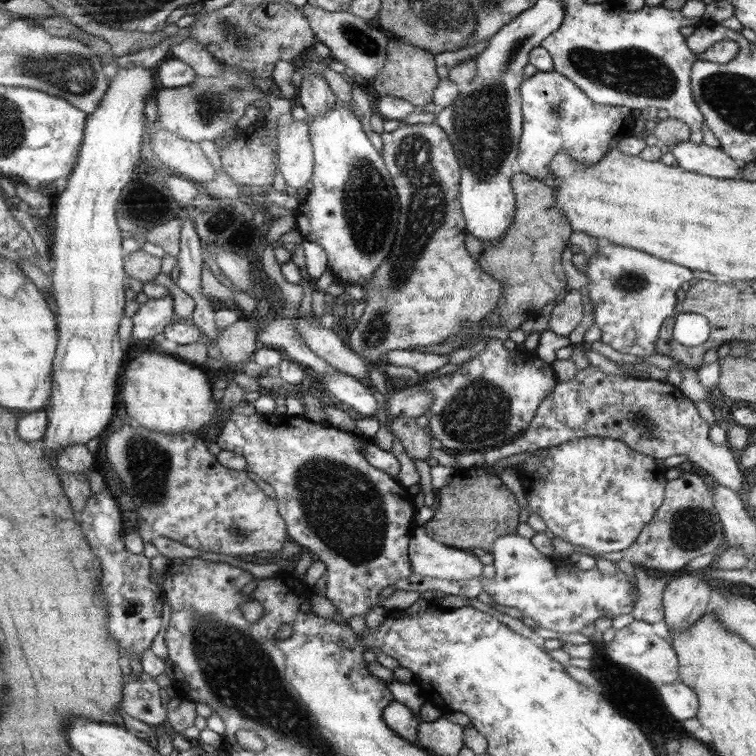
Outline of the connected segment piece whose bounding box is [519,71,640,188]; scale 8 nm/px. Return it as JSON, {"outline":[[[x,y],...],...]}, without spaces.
{"outline":[[[538,71],[524,80],[519,90],[523,100],[523,136],[519,140],[521,171],[552,188],[551,164],[558,151],[566,151],[580,165],[594,164],[621,138],[636,133],[634,124],[640,124],[634,120],[630,108],[596,104],[579,85],[560,72]]]}

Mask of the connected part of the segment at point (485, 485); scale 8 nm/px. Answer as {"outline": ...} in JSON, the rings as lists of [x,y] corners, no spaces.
{"outline":[[[459,467],[453,471],[450,482],[436,490],[438,492],[438,509],[434,512],[434,518],[424,524],[424,531],[434,540],[447,544],[452,548],[465,551],[473,550],[476,547],[490,552],[495,546],[495,540],[504,535],[513,535],[520,532],[520,500],[516,500],[516,492],[508,488],[499,476],[499,472],[490,472],[488,468],[481,467]]]}

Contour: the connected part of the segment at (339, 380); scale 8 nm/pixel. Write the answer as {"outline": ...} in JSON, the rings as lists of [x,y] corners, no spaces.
{"outline":[[[332,370],[322,376],[328,392],[339,400],[339,403],[350,406],[354,415],[362,417],[375,417],[378,402],[370,389],[362,381],[358,381],[350,374]]]}

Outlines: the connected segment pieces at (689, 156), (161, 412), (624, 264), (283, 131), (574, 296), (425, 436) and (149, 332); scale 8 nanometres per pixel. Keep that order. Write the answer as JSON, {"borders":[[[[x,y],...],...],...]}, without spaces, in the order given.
{"borders":[[[[684,141],[668,148],[677,160],[677,166],[688,172],[730,180],[739,178],[743,164],[728,156],[720,147]]],[[[138,350],[132,353],[120,378],[120,396],[135,425],[160,433],[194,432],[208,424],[216,412],[212,386],[202,370],[168,353]]],[[[600,244],[595,254],[588,257],[588,268],[583,274],[588,278],[588,285],[583,290],[594,305],[591,314],[594,316],[594,324],[602,332],[600,340],[622,354],[640,358],[658,354],[656,346],[659,333],[664,322],[676,315],[676,292],[688,280],[694,281],[696,278],[696,281],[710,279],[716,282],[720,279],[700,270],[664,261],[639,249],[622,248],[614,244]]],[[[294,119],[288,125],[278,126],[276,154],[280,156],[278,170],[286,184],[300,188],[315,174],[315,152],[311,142],[311,126],[307,121]]],[[[582,290],[570,291],[563,300],[558,302],[552,310],[548,322],[548,330],[552,330],[558,336],[568,337],[568,334],[580,324],[584,316],[584,304],[582,304]]],[[[394,418],[389,420],[388,428],[404,445],[407,455],[416,460],[425,460],[430,455],[431,433],[416,423],[416,418]]],[[[167,294],[160,299],[149,299],[146,304],[139,306],[138,312],[132,316],[134,343],[163,333],[168,324],[173,322],[176,312],[174,299],[172,294]]]]}

